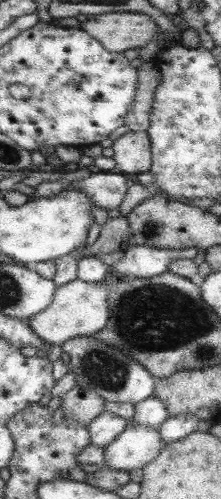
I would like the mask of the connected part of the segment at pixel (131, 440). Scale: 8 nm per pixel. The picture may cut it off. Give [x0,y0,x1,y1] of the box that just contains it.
[100,423,166,471]

